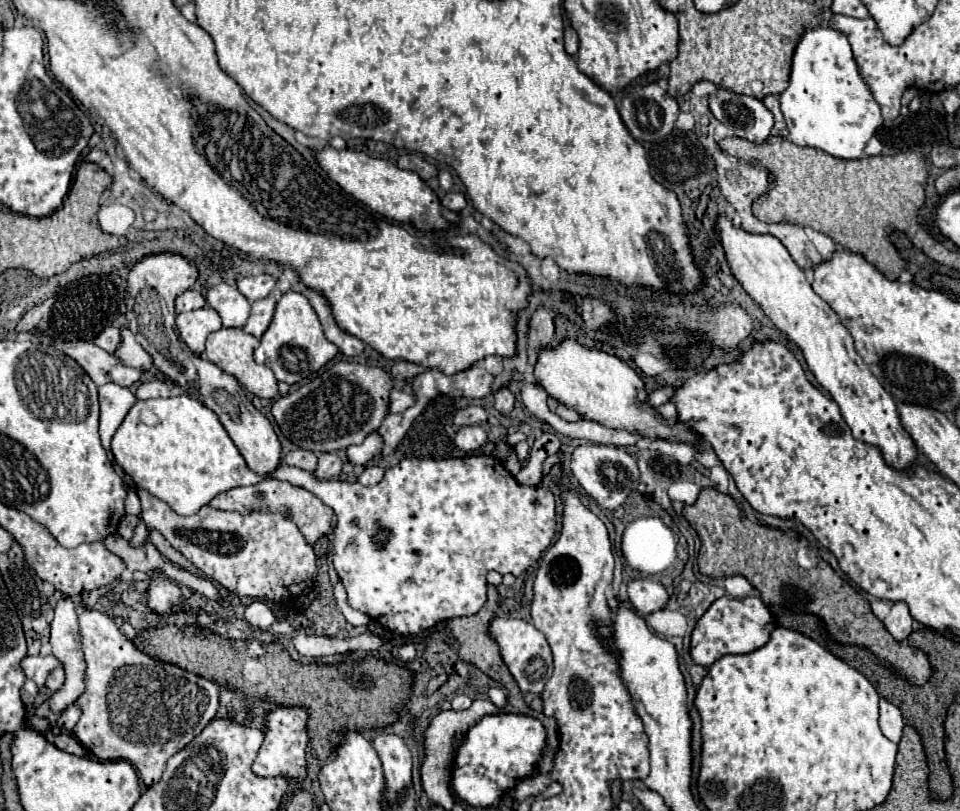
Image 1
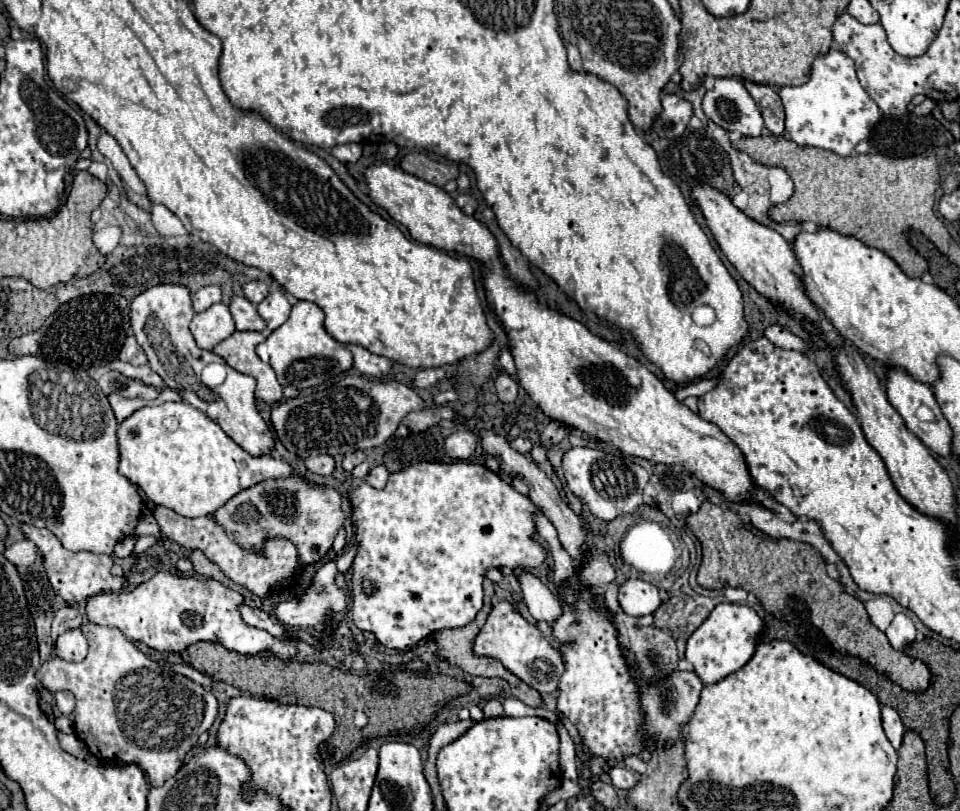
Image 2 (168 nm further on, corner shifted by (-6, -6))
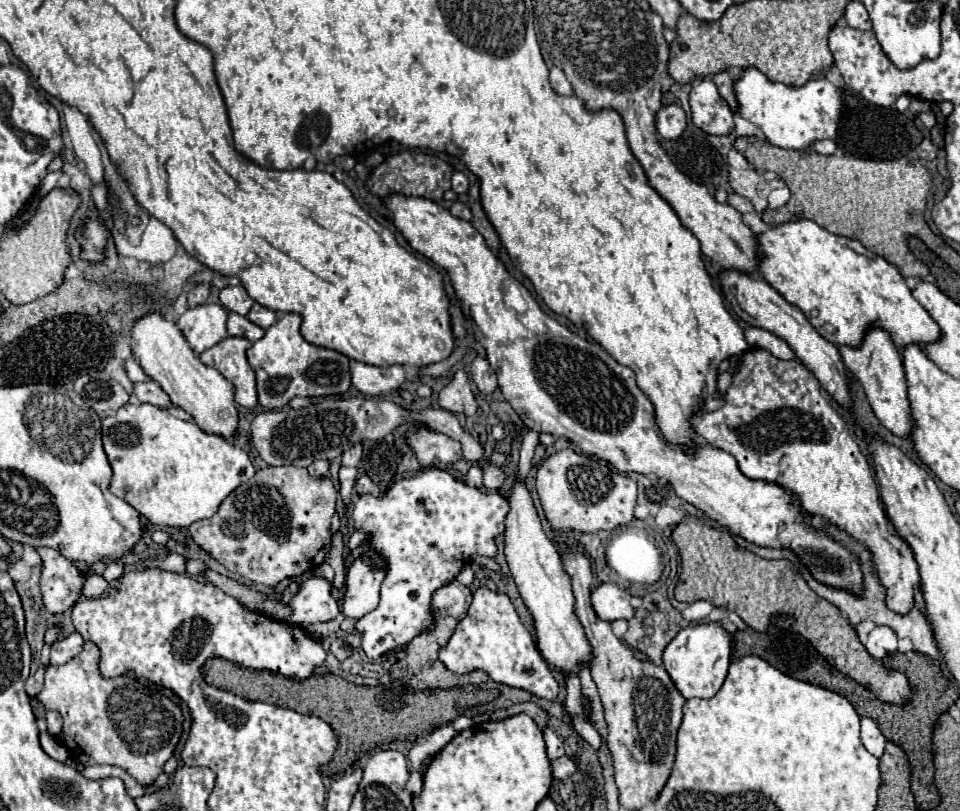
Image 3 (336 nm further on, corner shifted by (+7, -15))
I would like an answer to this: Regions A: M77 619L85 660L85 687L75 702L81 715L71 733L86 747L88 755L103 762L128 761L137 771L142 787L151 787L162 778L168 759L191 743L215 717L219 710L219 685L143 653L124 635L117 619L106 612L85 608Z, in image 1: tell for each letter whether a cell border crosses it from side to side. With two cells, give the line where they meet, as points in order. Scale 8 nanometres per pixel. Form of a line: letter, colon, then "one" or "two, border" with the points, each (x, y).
A: one

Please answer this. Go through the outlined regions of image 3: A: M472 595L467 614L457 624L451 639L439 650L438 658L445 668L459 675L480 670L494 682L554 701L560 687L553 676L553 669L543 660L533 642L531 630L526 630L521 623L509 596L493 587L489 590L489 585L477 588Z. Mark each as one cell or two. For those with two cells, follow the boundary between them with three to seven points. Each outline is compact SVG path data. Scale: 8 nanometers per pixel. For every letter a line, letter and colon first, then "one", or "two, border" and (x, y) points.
A: one

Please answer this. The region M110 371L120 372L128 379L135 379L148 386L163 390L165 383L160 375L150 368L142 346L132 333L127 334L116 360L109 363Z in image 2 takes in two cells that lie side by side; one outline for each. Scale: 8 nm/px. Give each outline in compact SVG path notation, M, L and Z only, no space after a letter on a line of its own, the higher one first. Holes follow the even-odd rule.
M132 333L127 334L117 359L135 366L148 364L144 349L137 343Z
M116 358L116 360L109 363L107 368L110 371L120 372L128 379L135 379L148 386L156 387L156 389L163 390L163 388L165 388L165 383L162 380L162 377L152 371L149 364L135 366Z

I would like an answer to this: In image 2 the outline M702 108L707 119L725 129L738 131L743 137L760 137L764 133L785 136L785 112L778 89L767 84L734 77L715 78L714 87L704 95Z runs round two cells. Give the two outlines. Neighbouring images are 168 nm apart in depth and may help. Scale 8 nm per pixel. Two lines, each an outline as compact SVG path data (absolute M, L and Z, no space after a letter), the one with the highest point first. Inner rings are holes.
M715 78L713 89L704 95L702 108L707 119L726 132L738 131L743 137L766 133L760 109L741 79Z
M743 80L742 82L760 109L766 133L785 136L785 112L778 89L767 84L752 83L751 80Z

